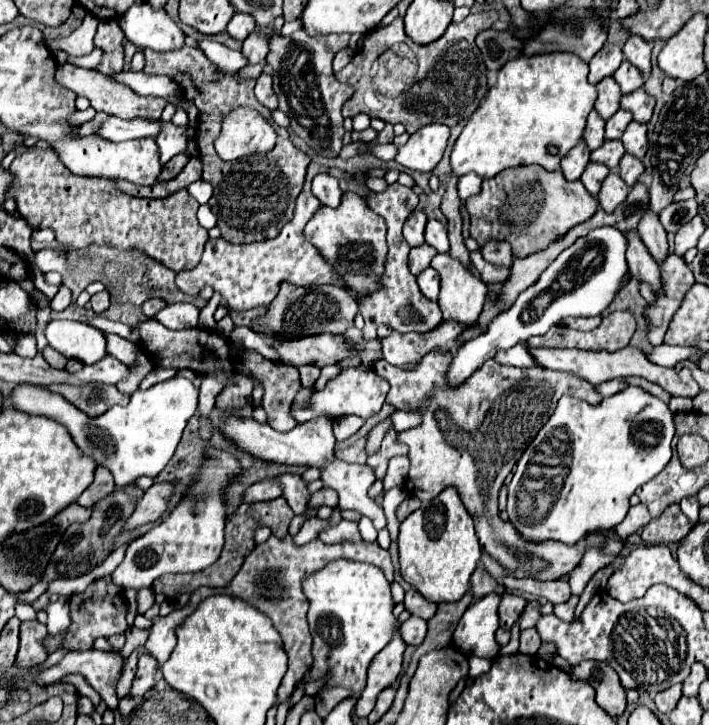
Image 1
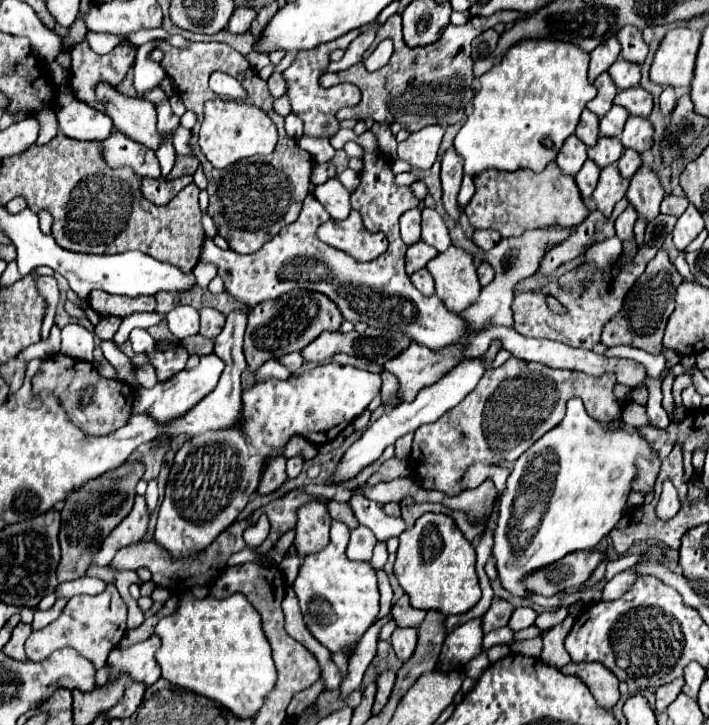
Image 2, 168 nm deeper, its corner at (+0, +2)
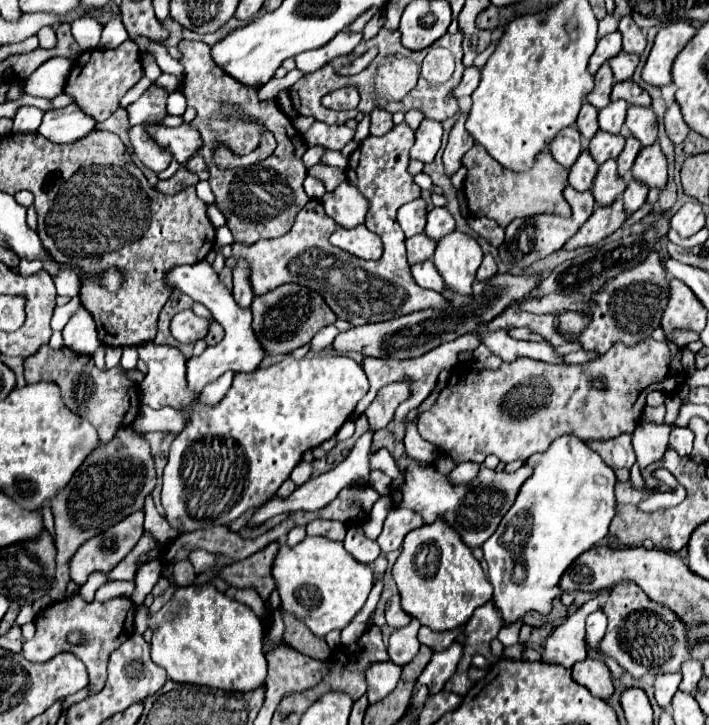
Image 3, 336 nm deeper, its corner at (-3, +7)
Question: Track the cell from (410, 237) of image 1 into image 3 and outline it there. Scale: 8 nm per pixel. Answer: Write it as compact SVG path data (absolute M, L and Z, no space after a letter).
M417 198L413 202L407 202L397 212L397 222L401 224L405 238L411 238L415 234L421 234L427 220L427 206L423 198Z

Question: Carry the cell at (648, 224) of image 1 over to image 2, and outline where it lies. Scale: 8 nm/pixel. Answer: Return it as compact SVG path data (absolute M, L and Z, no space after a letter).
M642 165L630 179L626 199L634 205L638 215L652 221L660 213L660 203L664 199L664 189L658 175L650 165Z

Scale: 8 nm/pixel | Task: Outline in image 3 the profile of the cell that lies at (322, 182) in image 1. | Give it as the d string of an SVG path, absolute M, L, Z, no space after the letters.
M349 182L339 184L333 192L325 192L321 202L325 212L343 228L355 228L365 220L367 200L363 200L359 190Z

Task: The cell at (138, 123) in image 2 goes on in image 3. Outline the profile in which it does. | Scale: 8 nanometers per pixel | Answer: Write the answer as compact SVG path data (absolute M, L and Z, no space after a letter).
M151 122L151 124L145 124L145 130L155 140L155 144L171 152L179 164L185 164L201 146L199 132L191 124L167 128L161 122Z

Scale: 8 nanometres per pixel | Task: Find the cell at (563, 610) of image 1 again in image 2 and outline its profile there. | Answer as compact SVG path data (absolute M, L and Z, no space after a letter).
M558 609L556 613L540 613L538 617L536 617L536 621L534 621L534 625L540 629L540 633L546 633L550 627L554 627L554 625L558 625L564 617L566 617L566 609Z

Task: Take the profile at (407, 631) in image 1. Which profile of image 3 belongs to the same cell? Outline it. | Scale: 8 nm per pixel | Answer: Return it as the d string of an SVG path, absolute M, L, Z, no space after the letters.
M413 620L409 626L399 628L389 636L389 648L387 650L389 650L391 662L405 666L407 662L411 662L417 656L417 652L419 652L419 640L417 640L419 628L421 628L419 620Z

